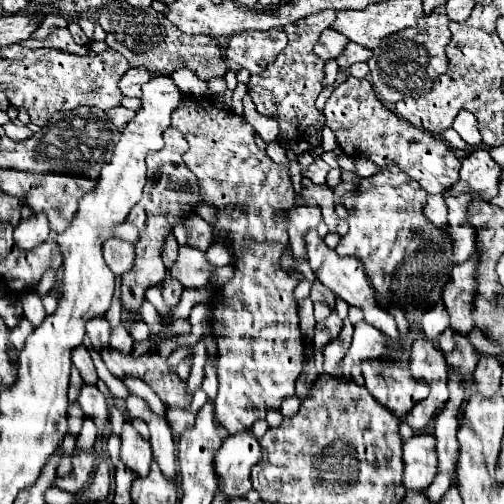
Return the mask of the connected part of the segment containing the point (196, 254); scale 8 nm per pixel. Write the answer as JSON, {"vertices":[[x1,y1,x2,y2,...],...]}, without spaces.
{"vertices":[[179,247,177,261,169,267,169,275,175,281,181,281,185,289,201,289,205,287,215,269,207,263,205,253,193,247]]}

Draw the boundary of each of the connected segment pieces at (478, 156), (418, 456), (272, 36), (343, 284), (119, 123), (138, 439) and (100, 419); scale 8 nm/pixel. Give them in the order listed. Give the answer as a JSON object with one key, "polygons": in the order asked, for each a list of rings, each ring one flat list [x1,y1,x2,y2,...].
{"polygons":[[[475,149,461,161,459,181,445,191,445,197,469,193,471,199,491,201,497,195,501,167,491,159,487,149]],[[415,435,403,443,403,487,425,491,437,475,437,453,433,435]],[[283,29,239,33,229,39,227,57,247,69,251,75,261,73,285,49,287,35]],[[311,229,311,231,307,233,305,243,307,243,307,261,309,261,309,265,311,265,317,281,323,283,325,287,329,287,329,289,333,291,333,295,339,297,341,301,345,301,349,307,361,309,363,315,365,315,365,323,373,325,373,327,379,329,383,335,387,335,387,337,391,337,393,341,397,341,399,331,397,331,397,327,395,327,395,319,393,319,383,307,379,307,379,305,375,303,375,299,373,299,373,289,371,289,369,277,367,277,365,271,363,271,361,261,357,261,355,257,339,257,333,249,329,249,329,247,325,245,325,241,317,235,315,229]],[[115,107,115,109,109,109,107,111,107,117,111,119,111,123,115,125,115,127,125,127,131,119,133,119,133,111,129,111,129,109,125,109,125,107]],[[127,427,121,435,121,461,139,477,149,473,149,465,153,461,151,445,133,427]],[[83,385,79,393,79,405,85,411,87,417,91,417,99,431,103,431,109,425,107,417,107,401,105,395,97,389,97,385]]]}

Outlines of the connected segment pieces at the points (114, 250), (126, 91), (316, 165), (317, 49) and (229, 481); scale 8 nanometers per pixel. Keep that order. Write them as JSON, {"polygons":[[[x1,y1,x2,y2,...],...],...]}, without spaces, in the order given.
{"polygons":[[[109,239,103,245,103,253,105,253,105,261,109,265,109,269,115,275,123,275,127,271,133,269,133,261,135,261,135,247,121,241,121,239]],[[129,69,119,81,119,89,125,97,141,97,141,85,149,79,151,75,147,69]],[[317,157,307,169,301,171,301,175,303,177,309,177,313,183,325,183,327,173,329,173,329,165,321,157]],[[325,29,319,37,319,43,313,47,313,53,317,53,317,57,321,57,323,61,337,59,343,53,347,43,349,41,341,33,337,33,335,29]],[[251,431,229,435,215,455,215,473,221,493,229,499,251,491,251,467,261,459,261,447]]]}

